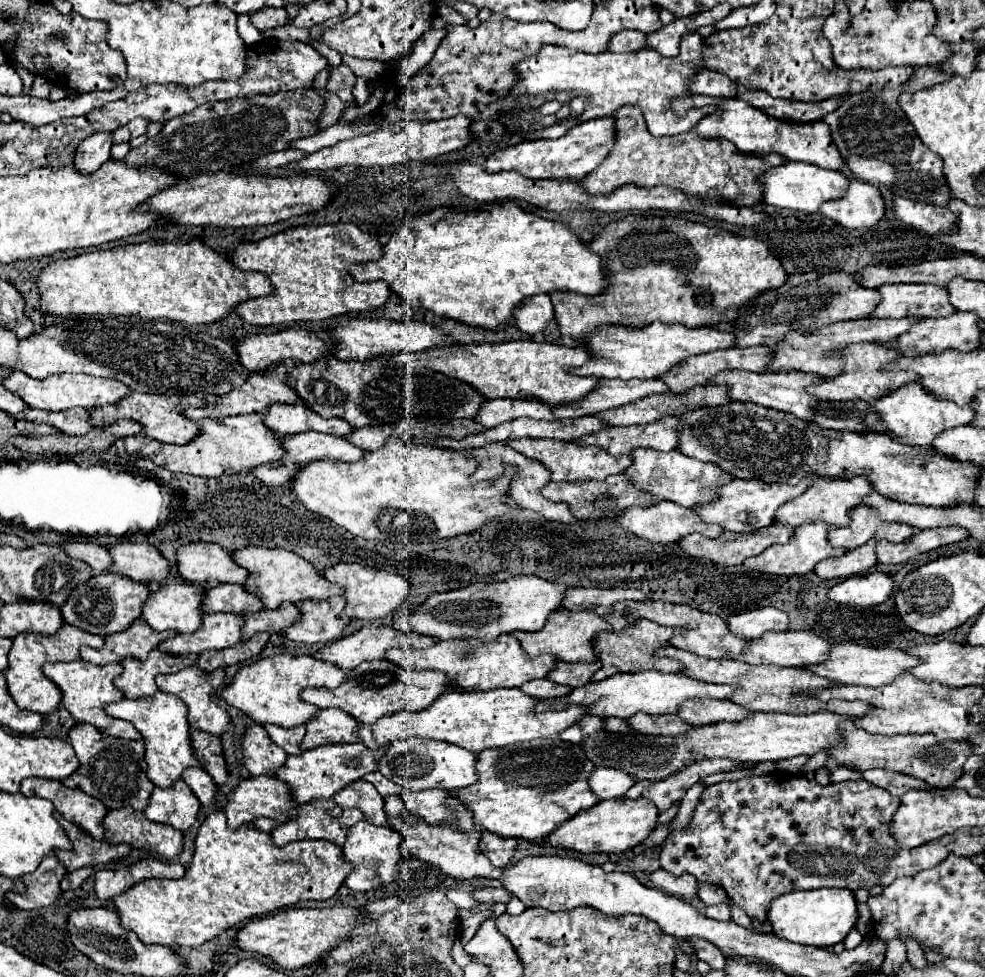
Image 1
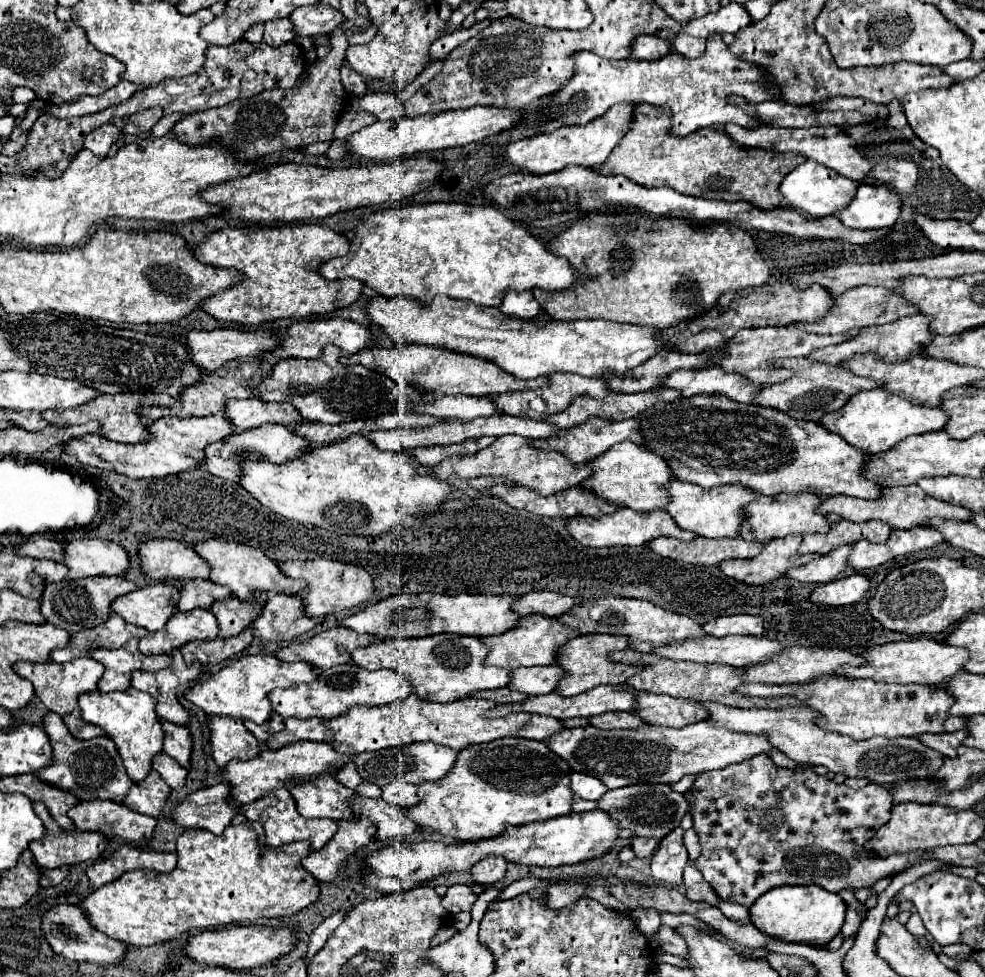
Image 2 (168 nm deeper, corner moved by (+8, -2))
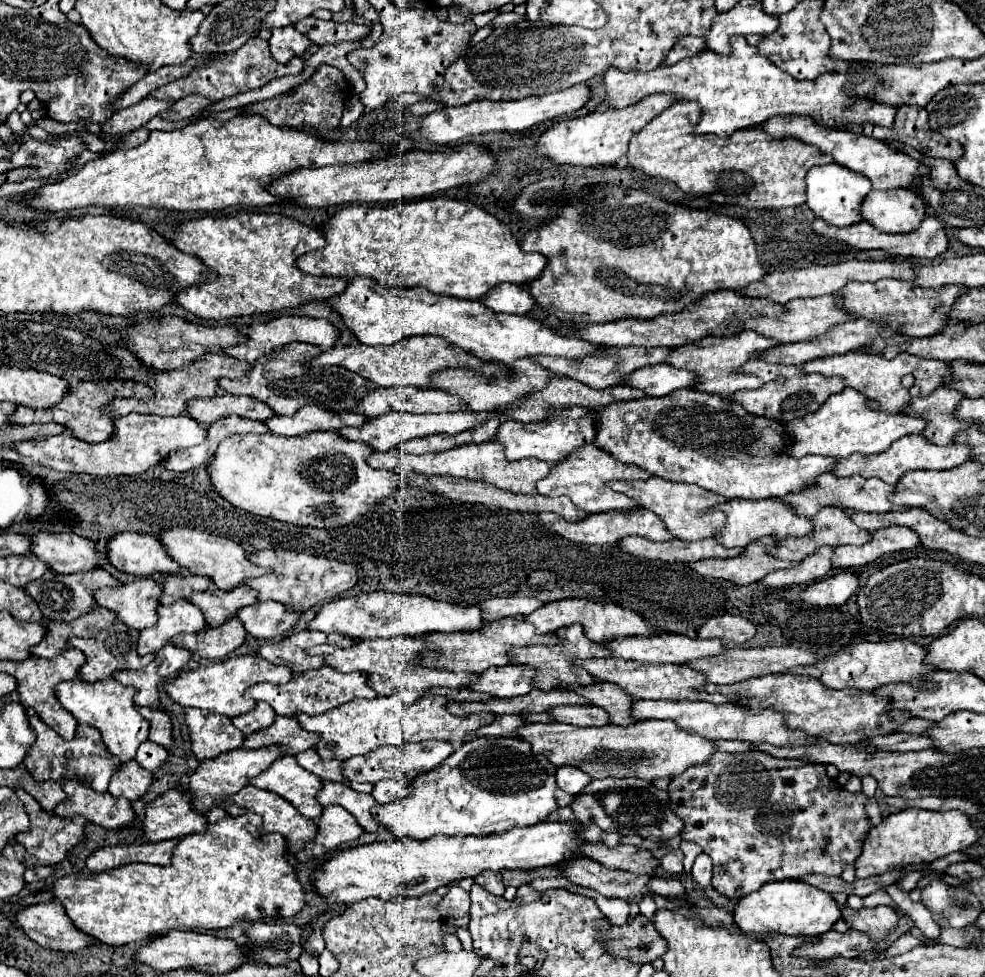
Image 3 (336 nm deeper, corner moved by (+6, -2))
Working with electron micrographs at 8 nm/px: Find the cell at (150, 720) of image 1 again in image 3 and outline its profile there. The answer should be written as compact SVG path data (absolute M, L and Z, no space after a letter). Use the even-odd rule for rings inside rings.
M77 679L77 681L61 683L59 687L55 687L55 693L57 693L57 699L61 701L61 705L67 711L71 711L71 715L79 723L87 723L101 733L107 751L113 757L117 757L121 763L135 759L139 745L143 741L147 741L147 737L149 737L149 723L143 721L141 713L137 711L137 705L133 701L133 697L135 697L133 687L125 687L115 679L107 679L107 681L99 681L99 683L87 683L87 681Z

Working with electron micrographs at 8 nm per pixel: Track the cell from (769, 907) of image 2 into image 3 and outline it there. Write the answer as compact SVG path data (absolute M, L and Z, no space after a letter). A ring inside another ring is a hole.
M777 881L767 883L761 889L749 893L747 897L739 899L733 911L737 927L745 933L783 933L783 935L805 935L805 937L817 937L823 935L833 927L835 921L841 919L841 907L839 903L825 891L819 891L817 887L811 887L803 881Z

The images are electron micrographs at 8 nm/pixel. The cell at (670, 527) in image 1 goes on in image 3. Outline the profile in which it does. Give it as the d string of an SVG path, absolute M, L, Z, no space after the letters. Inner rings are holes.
M643 507L637 509L629 509L629 511L607 511L607 513L591 513L587 515L583 521L577 523L569 523L559 515L551 515L551 513L541 513L539 521L553 529L555 533L559 533L561 537L569 539L569 541L577 541L577 543L587 543L587 545L609 545L609 543L617 543L629 535L641 535L647 537L651 541L667 541L673 539L673 535L667 531L667 527L663 527L663 521L653 513L647 511Z

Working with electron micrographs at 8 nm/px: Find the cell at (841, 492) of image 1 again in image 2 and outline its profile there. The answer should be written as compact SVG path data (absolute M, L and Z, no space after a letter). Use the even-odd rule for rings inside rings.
M775 495L775 497L757 497L751 501L745 511L745 521L741 525L739 535L747 541L771 541L775 537L785 535L805 535L805 533L825 533L829 531L829 523L825 521L825 515L817 513L817 507L821 505L825 497L821 495Z

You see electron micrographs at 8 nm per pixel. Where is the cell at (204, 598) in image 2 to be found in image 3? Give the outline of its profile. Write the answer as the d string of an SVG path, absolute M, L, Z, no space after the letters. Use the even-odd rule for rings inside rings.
M169 575L163 585L161 605L171 605L179 599L189 599L193 591L207 591L211 587L211 579L197 575Z

